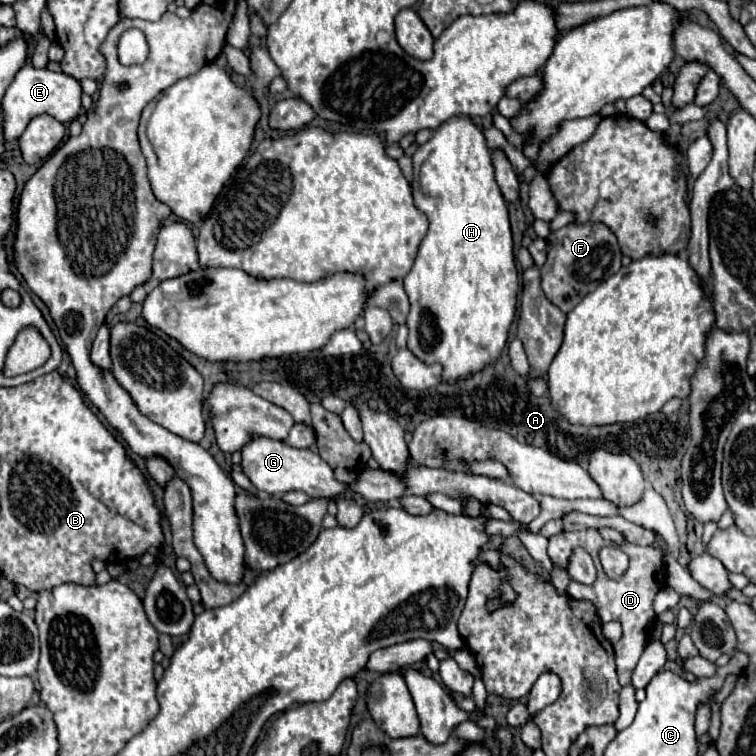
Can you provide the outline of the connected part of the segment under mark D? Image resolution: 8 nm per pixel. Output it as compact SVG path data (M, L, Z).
M625 542L625 552L629 554L629 568L623 574L619 582L607 580L603 572L597 572L595 584L579 584L575 580L569 582L567 592L575 600L591 600L597 606L601 622L617 620L623 626L623 636L615 644L615 660L617 660L617 674L619 684L627 686L631 682L631 672L639 660L639 656L645 650L645 644L649 640L649 634L655 626L655 612L653 612L653 598L663 588L663 552L661 546L637 546L631 542Z

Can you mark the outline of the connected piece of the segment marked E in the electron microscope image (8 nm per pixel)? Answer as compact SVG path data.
M25 64L9 84L5 96L3 96L3 134L5 140L19 138L29 124L31 118L39 114L49 114L57 118L59 122L71 122L77 118L81 110L81 84L73 76L65 72L53 72L47 68L35 68L31 64Z

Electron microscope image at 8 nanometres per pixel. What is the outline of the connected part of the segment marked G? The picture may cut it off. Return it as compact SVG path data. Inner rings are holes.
M255 436L241 448L241 458L243 458L243 462L241 462L243 474L261 492L285 494L289 490L303 490L311 498L321 498L321 496L333 498L333 500L353 498L353 500L357 500L357 504L361 504L365 508L365 512L369 510L369 502L363 500L359 494L351 492L347 488L347 484L337 482L333 478L333 470L321 460L319 454L313 454L311 450L299 450L299 448L285 444L283 440L271 440L265 436Z

